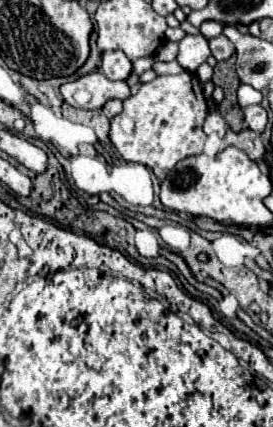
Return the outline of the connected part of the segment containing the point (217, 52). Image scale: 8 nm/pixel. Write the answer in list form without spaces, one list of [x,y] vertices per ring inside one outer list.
[[[219,35],[219,37],[211,39],[209,47],[211,47],[211,53],[213,53],[213,57],[217,61],[225,61],[225,59],[229,59],[235,53],[235,45],[225,35]]]

